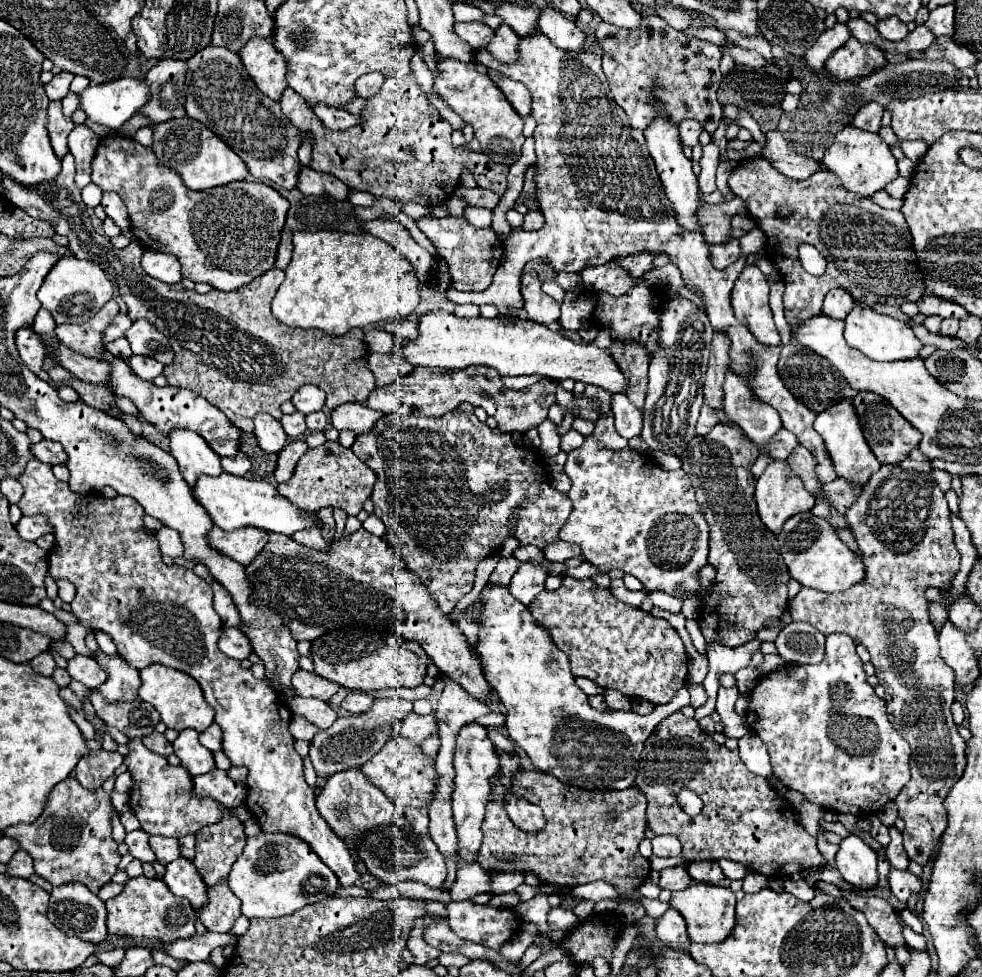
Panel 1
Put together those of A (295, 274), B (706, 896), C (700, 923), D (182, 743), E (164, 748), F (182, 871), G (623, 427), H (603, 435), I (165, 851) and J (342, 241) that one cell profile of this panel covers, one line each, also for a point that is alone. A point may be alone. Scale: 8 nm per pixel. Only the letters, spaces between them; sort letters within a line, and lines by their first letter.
A J
B C
D
E
F
G
H
I

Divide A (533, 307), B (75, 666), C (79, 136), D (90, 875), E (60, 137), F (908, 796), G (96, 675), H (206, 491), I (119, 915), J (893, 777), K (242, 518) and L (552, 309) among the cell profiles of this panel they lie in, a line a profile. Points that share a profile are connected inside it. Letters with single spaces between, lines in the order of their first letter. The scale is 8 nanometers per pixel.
A L
B G
C
D
E
F
H K
I
J

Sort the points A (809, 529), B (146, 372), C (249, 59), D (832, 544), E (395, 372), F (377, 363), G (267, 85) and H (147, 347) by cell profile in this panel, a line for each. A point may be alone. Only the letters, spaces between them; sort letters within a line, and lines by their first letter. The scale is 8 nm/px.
A D
B
C G
E F
H

